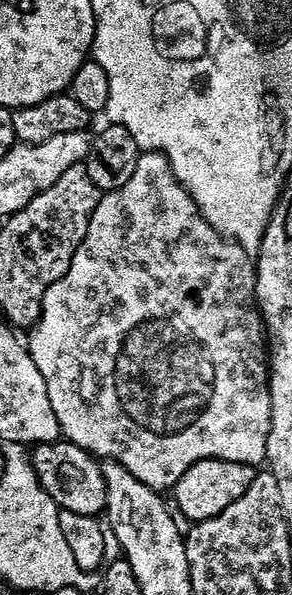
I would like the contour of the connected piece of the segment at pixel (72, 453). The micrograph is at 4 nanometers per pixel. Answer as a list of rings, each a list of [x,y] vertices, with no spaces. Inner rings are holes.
[[[58,438],[52,444],[32,445],[31,463],[43,490],[51,494],[58,509],[74,512],[90,518],[100,517],[105,511],[105,479],[98,457],[86,448],[75,446],[71,441]]]

